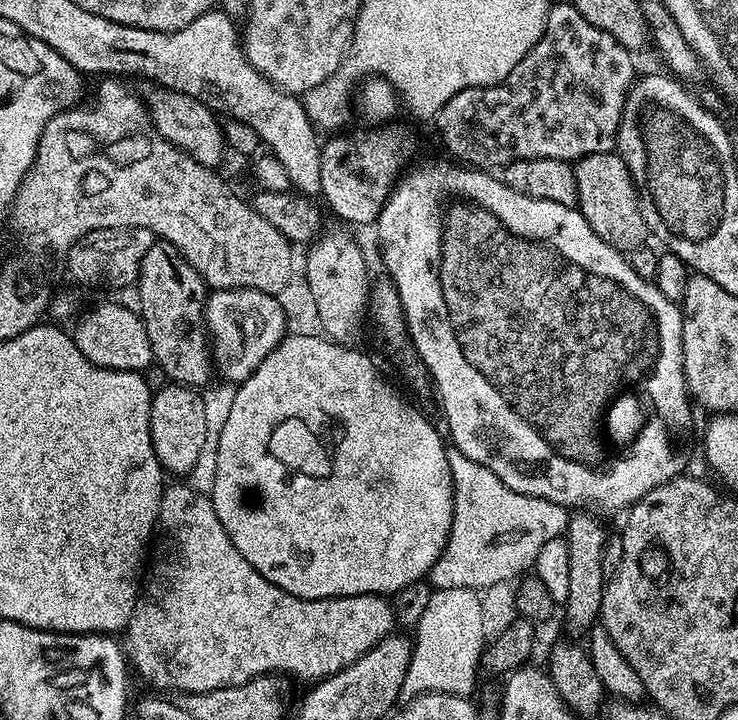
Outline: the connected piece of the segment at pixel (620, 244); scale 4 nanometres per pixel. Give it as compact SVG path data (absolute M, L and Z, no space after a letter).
M615 151L599 152L583 156L575 161L576 181L578 182L578 205L580 212L590 222L590 230L610 246L622 253L630 254L645 247L650 233L646 218L642 216L640 190L626 166L624 159Z

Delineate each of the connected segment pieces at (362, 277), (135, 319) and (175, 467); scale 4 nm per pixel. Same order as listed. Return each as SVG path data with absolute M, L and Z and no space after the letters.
M336 228L333 232L321 231L307 249L308 257L304 260L302 276L308 281L319 317L322 318L324 336L349 346L357 343L356 339L366 332L368 316L368 260L360 249L360 244L348 232Z
M106 302L98 305L90 312L86 313L77 324L76 330L72 332L72 337L78 350L82 351L88 361L104 369L124 369L127 372L142 372L145 367L153 363L152 347L150 346L149 335L146 334L143 320L137 311L132 311L120 304Z
M165 383L166 386L158 388L151 402L151 441L154 445L155 456L167 473L187 475L200 455L200 449L206 436L204 400L201 393L191 385Z

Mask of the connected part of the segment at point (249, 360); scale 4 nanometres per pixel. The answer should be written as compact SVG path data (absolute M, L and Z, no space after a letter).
M222 288L207 293L204 327L210 337L214 368L225 381L243 382L280 345L286 335L282 306L277 297L249 288Z

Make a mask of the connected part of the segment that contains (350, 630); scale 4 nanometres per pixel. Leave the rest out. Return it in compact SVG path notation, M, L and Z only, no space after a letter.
M180 482L180 484L169 483L165 487L160 503L158 539L155 544L156 557L153 560L151 557L150 560L152 573L148 576L148 585L145 588L143 585L142 595L137 599L136 609L132 611L132 617L126 629L131 667L135 671L137 668L140 671L141 678L149 680L156 687L153 689L168 690L164 688L173 688L171 691L176 694L209 692L210 690L245 684L255 676L285 674L284 672L289 672L290 675L297 676L300 680L319 682L327 676L336 675L346 666L353 664L358 658L362 658L362 654L366 654L366 650L373 648L382 638L393 635L395 628L392 627L396 624L396 616L392 613L391 606L388 605L389 601L383 596L331 596L325 600L303 600L278 586L274 586L274 582L262 578L262 574L258 574L258 570L254 570L254 566L250 566L250 562L246 562L246 558L242 558L242 554L238 554L238 546L234 546L230 534L226 534L222 522L218 522L218 514L214 510L211 499L200 493L195 493L186 482Z

